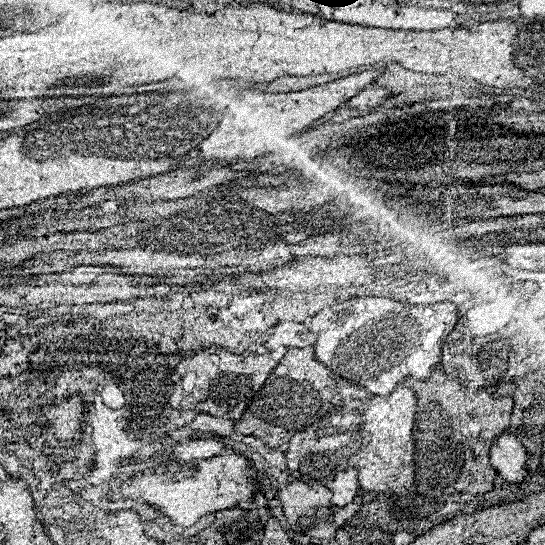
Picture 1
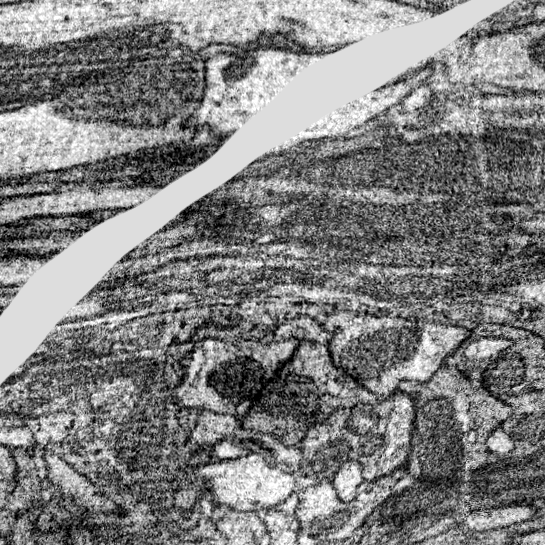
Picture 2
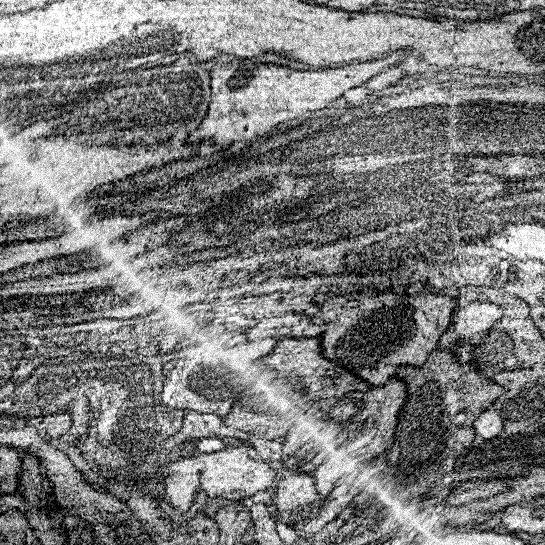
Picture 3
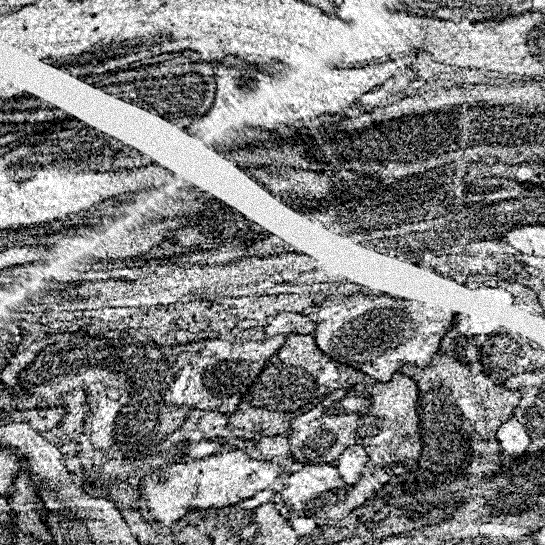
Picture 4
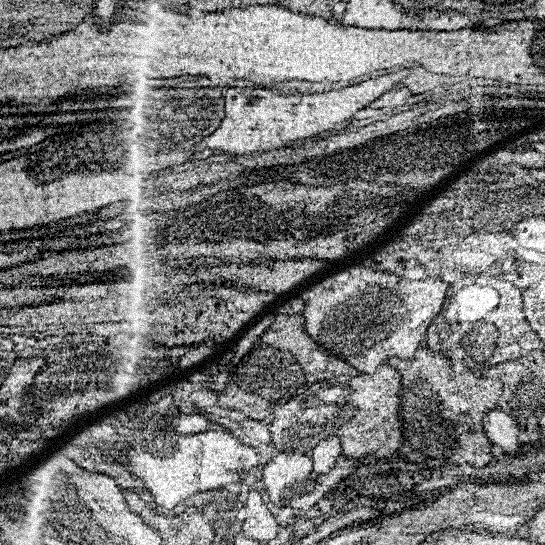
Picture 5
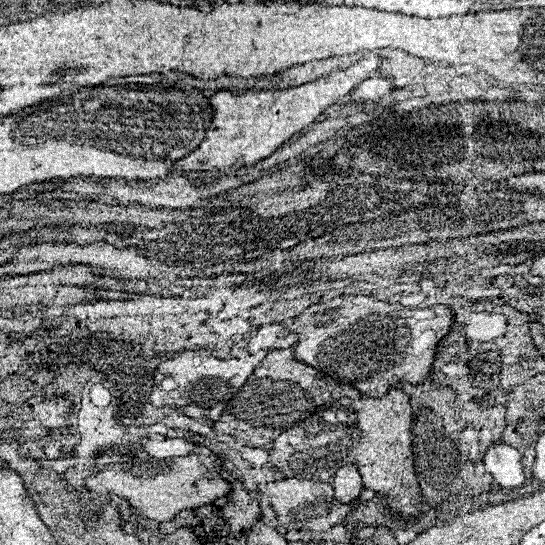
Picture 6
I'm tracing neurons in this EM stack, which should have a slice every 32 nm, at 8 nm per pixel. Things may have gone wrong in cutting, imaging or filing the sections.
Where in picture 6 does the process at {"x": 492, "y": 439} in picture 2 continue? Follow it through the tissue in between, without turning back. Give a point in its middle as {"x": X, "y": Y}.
{"x": 503, "y": 462}

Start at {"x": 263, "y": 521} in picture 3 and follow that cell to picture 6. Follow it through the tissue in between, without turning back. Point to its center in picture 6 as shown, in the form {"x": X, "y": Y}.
{"x": 264, "y": 541}

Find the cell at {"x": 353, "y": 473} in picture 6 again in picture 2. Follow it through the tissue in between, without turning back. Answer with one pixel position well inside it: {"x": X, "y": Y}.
{"x": 346, "y": 481}

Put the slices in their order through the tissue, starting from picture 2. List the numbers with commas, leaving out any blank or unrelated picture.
2, 3, 4, 5, 1, 6

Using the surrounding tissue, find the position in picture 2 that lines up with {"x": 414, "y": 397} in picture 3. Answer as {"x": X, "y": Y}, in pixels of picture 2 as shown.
{"x": 425, "y": 415}

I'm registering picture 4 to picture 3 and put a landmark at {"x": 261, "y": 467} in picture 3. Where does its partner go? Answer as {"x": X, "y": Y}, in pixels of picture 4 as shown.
{"x": 269, "y": 463}

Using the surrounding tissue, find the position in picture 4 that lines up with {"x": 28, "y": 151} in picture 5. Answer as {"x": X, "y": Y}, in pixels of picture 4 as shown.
{"x": 0, "y": 153}

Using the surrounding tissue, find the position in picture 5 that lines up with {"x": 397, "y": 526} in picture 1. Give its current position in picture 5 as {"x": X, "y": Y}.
{"x": 386, "y": 495}

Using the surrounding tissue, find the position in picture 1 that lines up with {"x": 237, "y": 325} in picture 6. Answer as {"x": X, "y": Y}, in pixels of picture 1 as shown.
{"x": 252, "y": 322}

